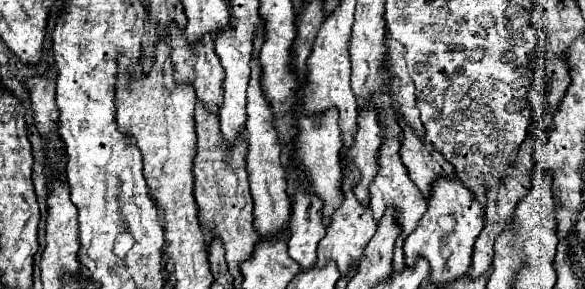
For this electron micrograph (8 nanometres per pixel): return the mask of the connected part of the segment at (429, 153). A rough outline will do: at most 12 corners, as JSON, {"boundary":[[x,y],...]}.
{"boundary":[[405,123],[401,159],[413,183],[429,197],[437,177],[455,175],[431,143]]}

